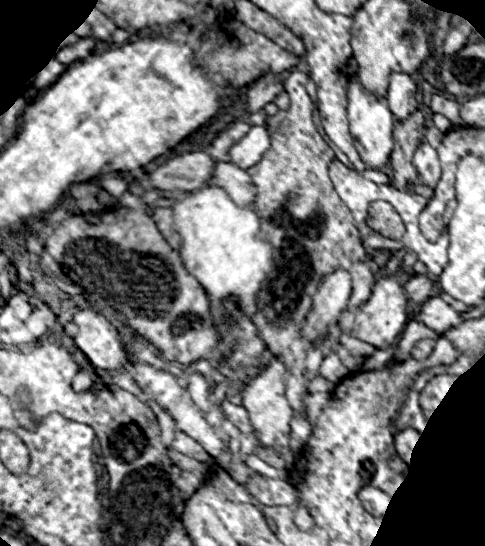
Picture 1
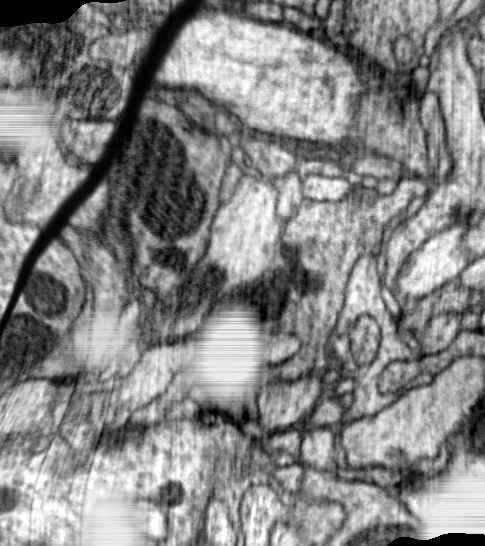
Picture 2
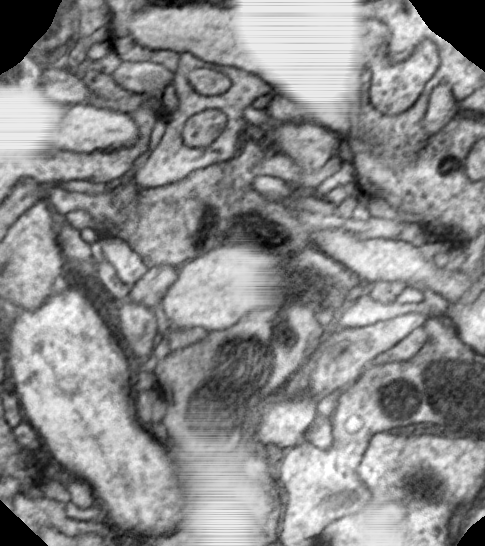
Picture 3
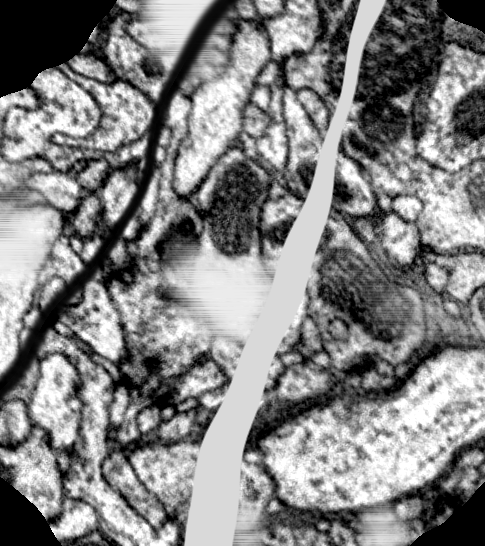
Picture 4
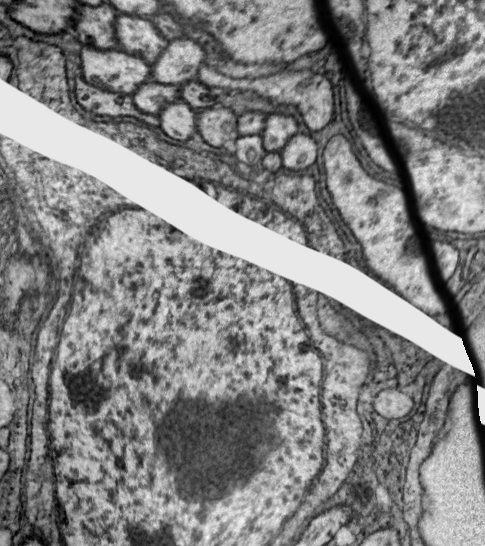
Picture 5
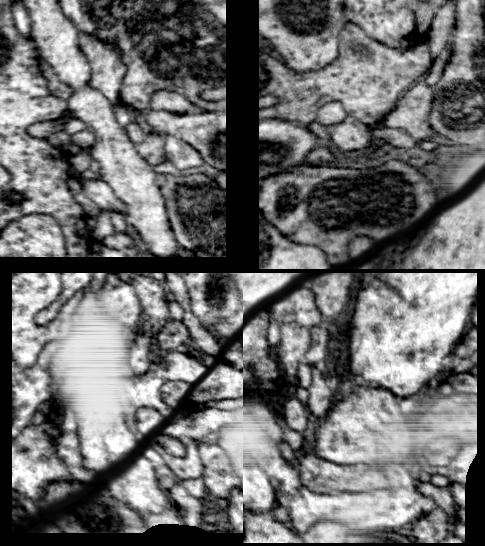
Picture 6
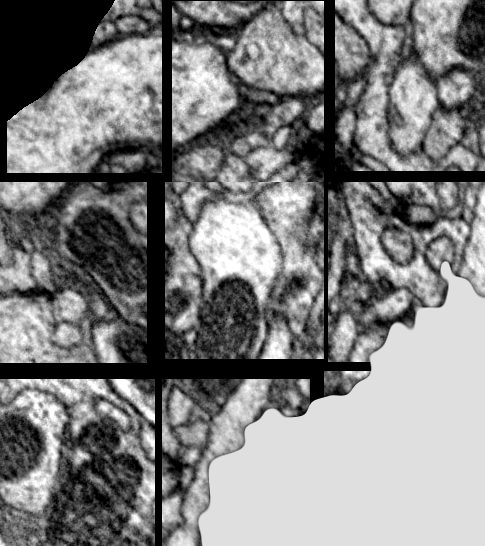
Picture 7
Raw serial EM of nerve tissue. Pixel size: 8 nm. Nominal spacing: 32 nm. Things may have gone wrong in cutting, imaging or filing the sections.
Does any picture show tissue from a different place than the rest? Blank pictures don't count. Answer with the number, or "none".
5

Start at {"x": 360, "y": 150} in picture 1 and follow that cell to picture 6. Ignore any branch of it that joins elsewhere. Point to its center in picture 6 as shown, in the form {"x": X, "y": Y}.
{"x": 243, "y": 483}

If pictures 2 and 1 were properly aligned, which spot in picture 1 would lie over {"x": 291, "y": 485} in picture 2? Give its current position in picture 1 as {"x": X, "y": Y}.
{"x": 452, "y": 355}

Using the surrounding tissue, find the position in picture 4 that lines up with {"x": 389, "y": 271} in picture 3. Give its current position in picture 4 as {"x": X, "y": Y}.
{"x": 228, "y": 115}

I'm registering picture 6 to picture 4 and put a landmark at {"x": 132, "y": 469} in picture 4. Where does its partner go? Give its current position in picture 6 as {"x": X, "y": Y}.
{"x": 327, "y": 463}

